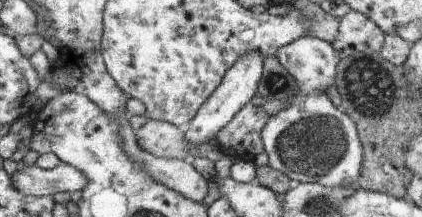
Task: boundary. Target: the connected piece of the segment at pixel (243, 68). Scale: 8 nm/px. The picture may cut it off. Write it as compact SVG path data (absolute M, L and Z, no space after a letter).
M249 51L231 66L222 79L221 85L210 95L209 101L205 103L191 120L191 125L186 131L187 143L191 145L203 145L212 141L222 127L225 127L233 116L245 105L248 104L255 95L259 87L265 57L259 51Z

